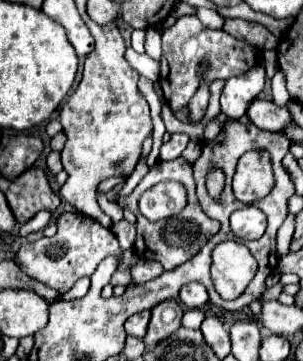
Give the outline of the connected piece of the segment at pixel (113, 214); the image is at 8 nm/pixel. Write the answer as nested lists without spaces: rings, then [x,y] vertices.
[[[101,195],[97,201],[99,201],[99,207],[103,209],[103,213],[111,217],[113,225],[117,225],[117,223],[123,219],[123,215],[117,215],[117,213],[119,213],[119,207],[115,205],[115,201],[109,201],[105,195]]]

